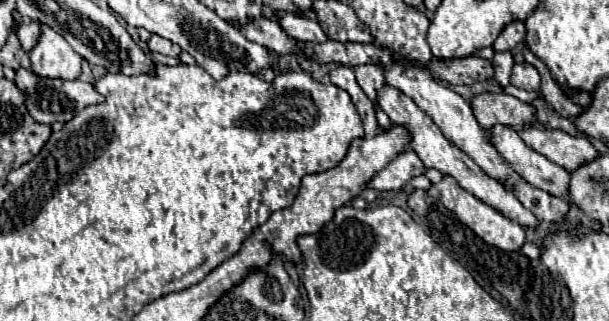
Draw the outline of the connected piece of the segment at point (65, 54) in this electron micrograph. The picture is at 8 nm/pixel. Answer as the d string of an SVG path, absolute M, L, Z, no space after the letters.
M42 25L42 35L38 45L30 51L32 71L38 77L48 79L78 79L82 73L82 57L66 43L62 35Z

